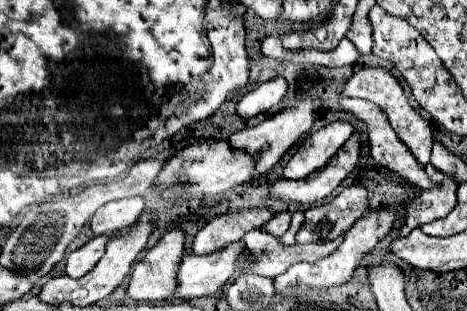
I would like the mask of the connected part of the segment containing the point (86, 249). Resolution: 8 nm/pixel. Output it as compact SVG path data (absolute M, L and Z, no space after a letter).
M103 234L103 236L95 236L91 238L83 248L71 252L67 256L67 266L65 266L65 272L67 276L71 278L77 278L77 276L83 276L87 274L89 270L95 268L95 264L101 260L101 256L105 254L105 246L109 242L109 234Z

